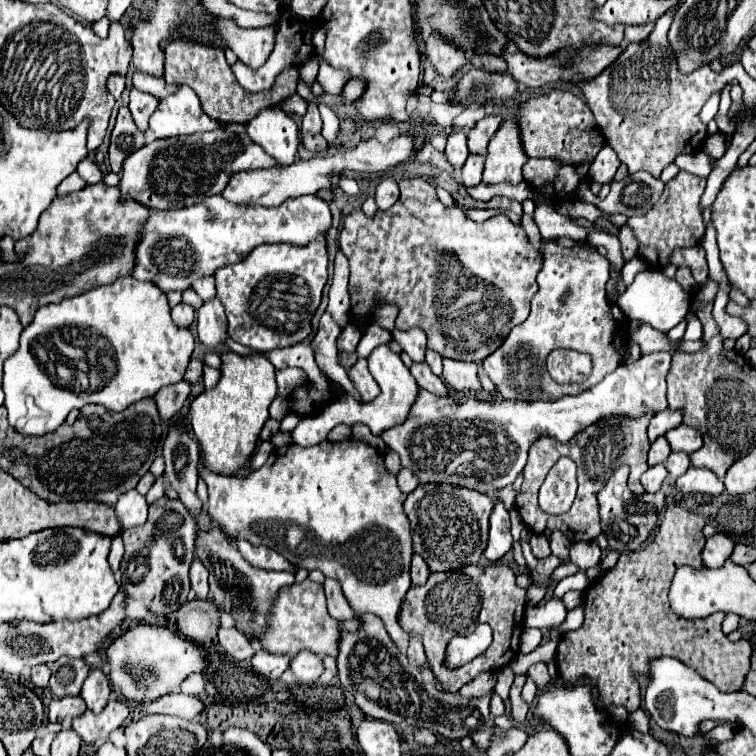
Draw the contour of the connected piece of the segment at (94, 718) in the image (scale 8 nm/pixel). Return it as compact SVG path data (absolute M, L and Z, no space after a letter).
M109 700L103 712L95 714L87 710L85 714L73 720L73 730L83 738L85 744L93 744L99 738L107 738L113 730L117 730L129 718L129 708L125 702Z

